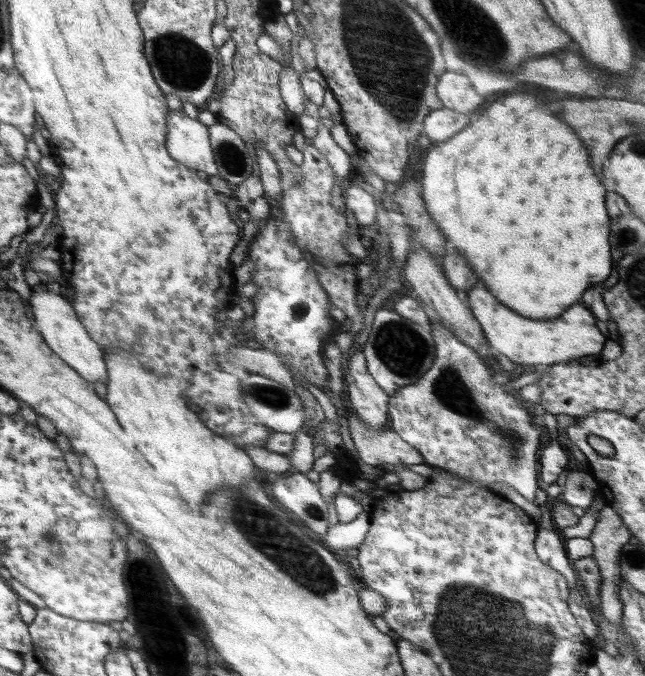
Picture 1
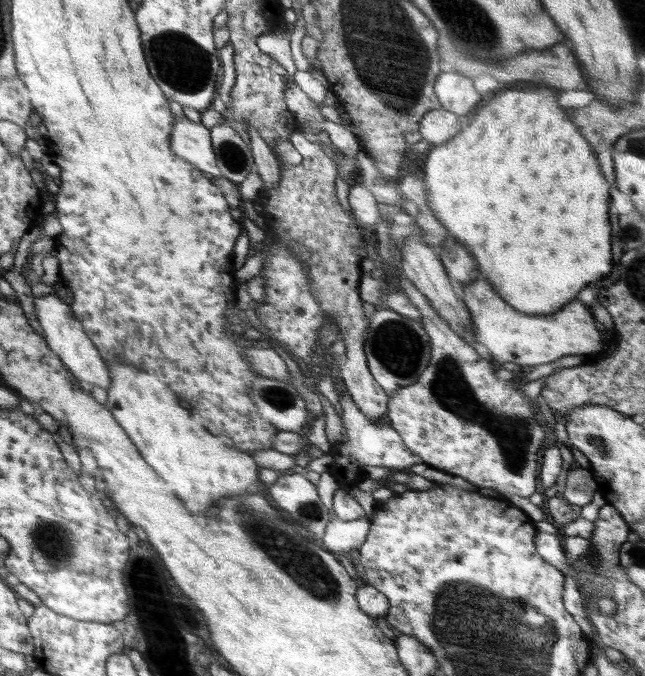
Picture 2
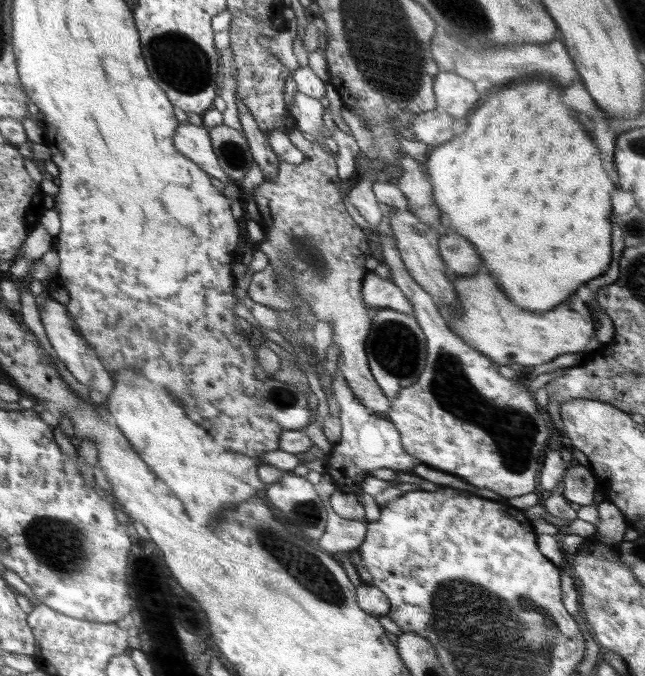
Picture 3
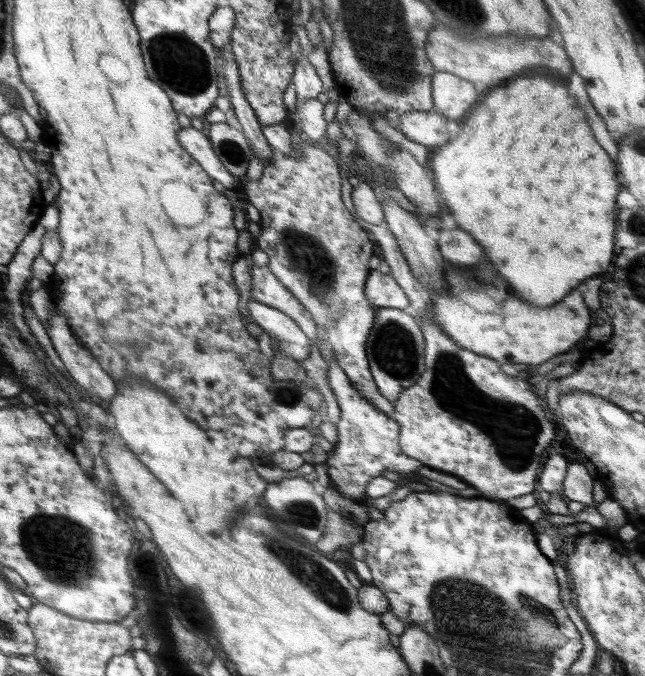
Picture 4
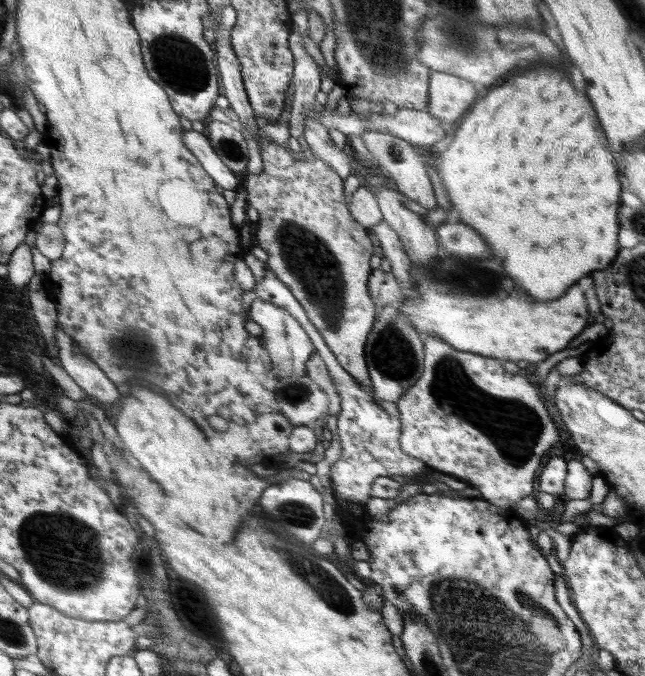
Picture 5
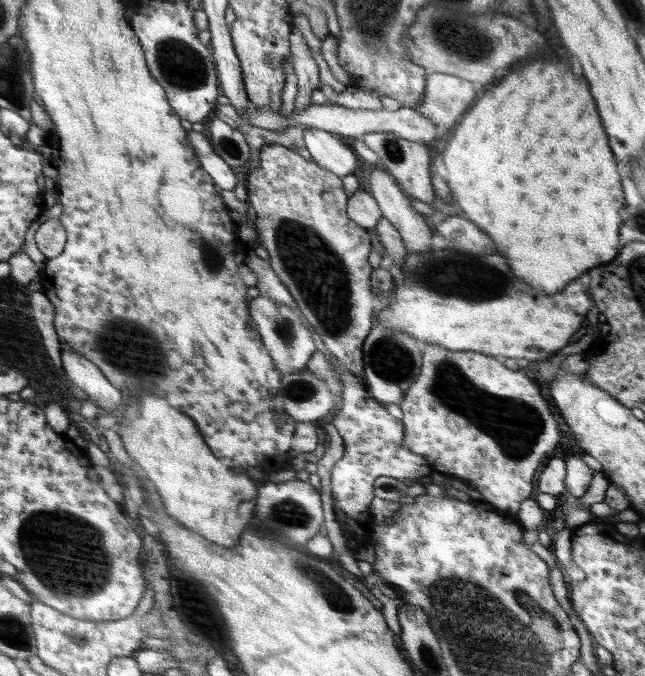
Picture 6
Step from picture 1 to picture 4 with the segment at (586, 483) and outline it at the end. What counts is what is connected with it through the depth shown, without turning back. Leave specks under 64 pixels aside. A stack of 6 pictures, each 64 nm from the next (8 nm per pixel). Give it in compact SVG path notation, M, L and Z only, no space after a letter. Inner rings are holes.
M572 458L567 468L566 476L563 480L563 489L560 493L568 496L570 500L576 500L587 505L589 509L596 504L592 495L594 478L588 473L588 468L577 460L572 464Z

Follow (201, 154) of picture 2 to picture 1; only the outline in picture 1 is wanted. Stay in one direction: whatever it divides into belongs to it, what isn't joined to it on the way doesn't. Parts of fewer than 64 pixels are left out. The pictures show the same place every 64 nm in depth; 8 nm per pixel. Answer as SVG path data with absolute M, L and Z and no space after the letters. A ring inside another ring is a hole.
M169 110L166 116L166 145L174 160L204 170L209 176L218 172L212 151L209 130L198 119L192 119L181 110Z

